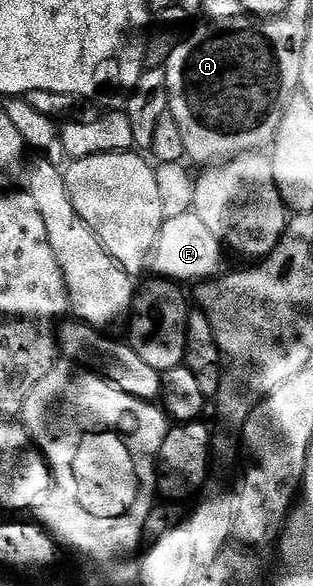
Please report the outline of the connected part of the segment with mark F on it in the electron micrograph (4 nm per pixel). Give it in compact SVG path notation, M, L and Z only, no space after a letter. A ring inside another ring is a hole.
M186 209L179 215L171 214L162 222L154 251L150 254L148 267L155 276L164 279L209 281L223 270L222 262L226 259L225 254L227 255L224 244L216 233L212 233L212 229L208 229L204 221L200 221L200 217L194 210Z

